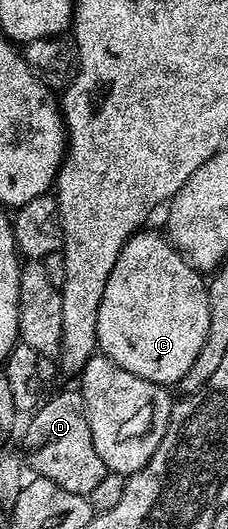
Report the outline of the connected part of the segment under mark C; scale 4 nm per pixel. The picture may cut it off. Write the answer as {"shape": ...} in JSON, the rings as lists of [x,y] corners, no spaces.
{"shape":[[[140,229],[127,238],[113,273],[109,273],[109,281],[105,281],[101,309],[97,309],[98,350],[121,365],[121,369],[129,369],[129,373],[145,381],[175,385],[189,373],[189,365],[197,361],[197,353],[205,345],[205,333],[209,333],[207,283],[183,254],[171,246],[166,234],[147,230]]]}

